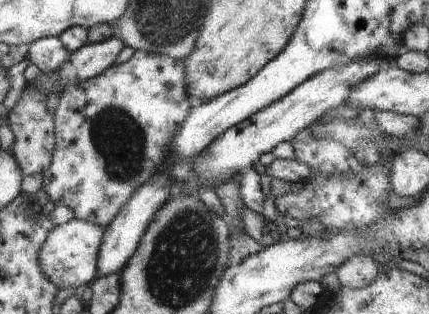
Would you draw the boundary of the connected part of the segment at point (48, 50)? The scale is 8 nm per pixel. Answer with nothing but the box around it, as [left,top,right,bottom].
[30,37,72,73]

